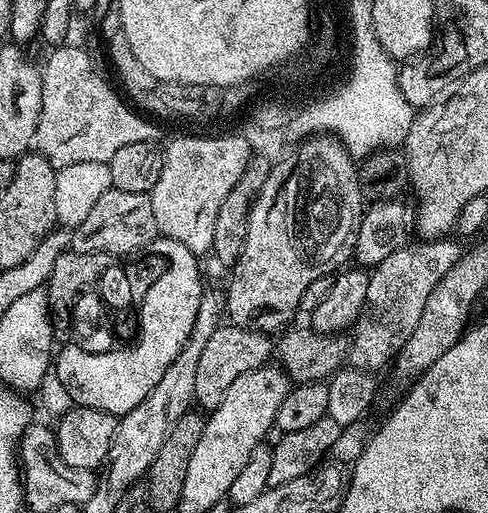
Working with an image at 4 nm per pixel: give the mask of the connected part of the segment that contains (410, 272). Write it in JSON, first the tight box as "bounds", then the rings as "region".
{"bounds":[349,236,461,372],"region":[[[444,236],[434,240],[419,240],[397,248],[381,264],[377,264],[368,273],[369,288],[365,288],[365,304],[359,312],[353,327],[353,337],[349,342],[349,362],[352,367],[376,372],[382,366],[390,367],[399,354],[399,350],[413,336],[413,328],[417,328],[417,320],[421,320],[421,312],[425,312],[425,300],[429,300],[429,292],[437,288],[441,276],[457,264],[461,247],[450,242]]]}

